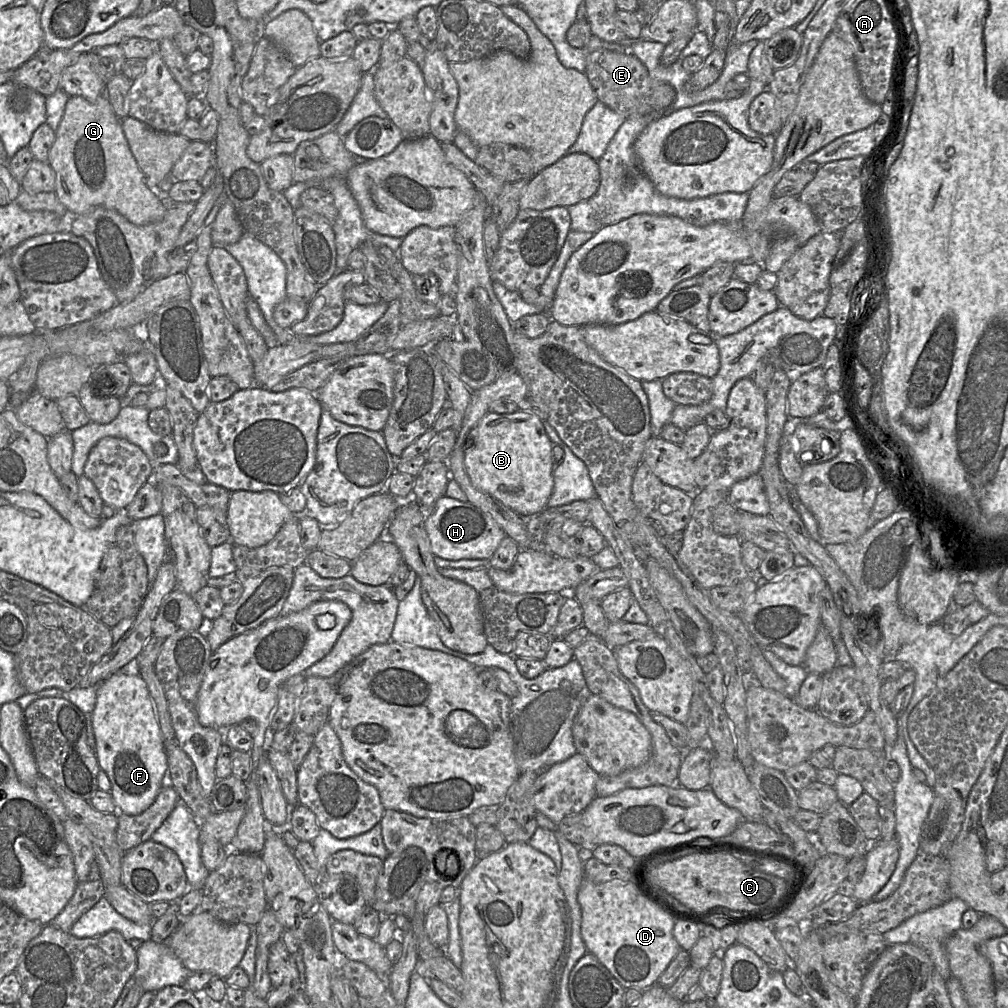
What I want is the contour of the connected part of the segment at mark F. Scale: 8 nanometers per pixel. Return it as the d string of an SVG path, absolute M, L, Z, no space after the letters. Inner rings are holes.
M120 671L104 679L98 684L97 701L91 718L99 766L109 777L112 784L110 792L118 807L114 814L118 817L122 814L141 814L152 805L166 784L168 774L168 757L163 735L144 679L140 675L129 675Z

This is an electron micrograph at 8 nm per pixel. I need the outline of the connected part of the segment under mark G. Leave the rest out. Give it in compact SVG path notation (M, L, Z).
M106 94L90 102L81 96L69 96L61 122L55 132L55 141L47 163L55 173L55 193L59 201L72 216L87 213L95 207L114 210L131 223L142 226L162 220L167 202L163 196L149 186L145 174L140 170L122 129L122 119L114 112Z

